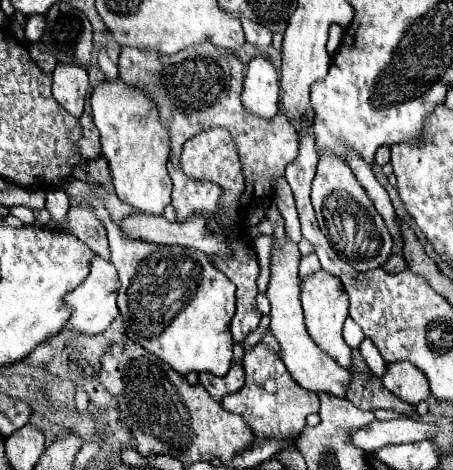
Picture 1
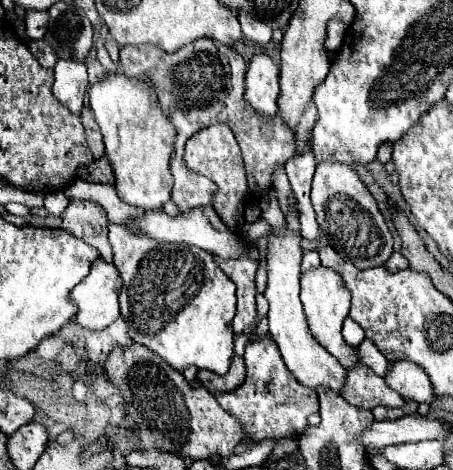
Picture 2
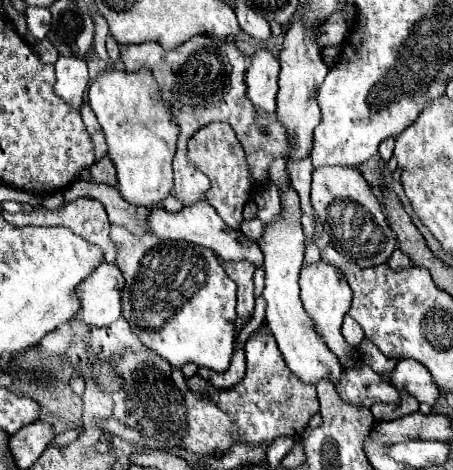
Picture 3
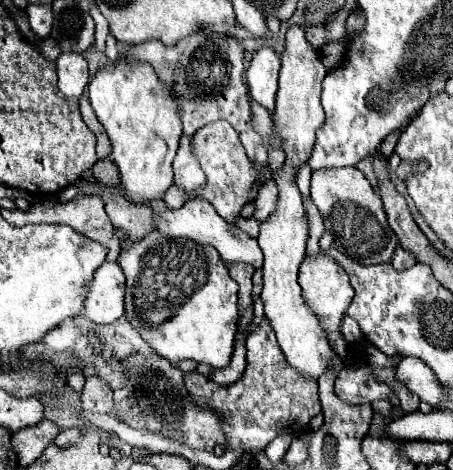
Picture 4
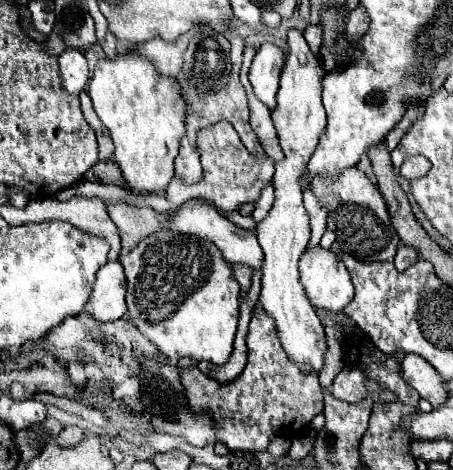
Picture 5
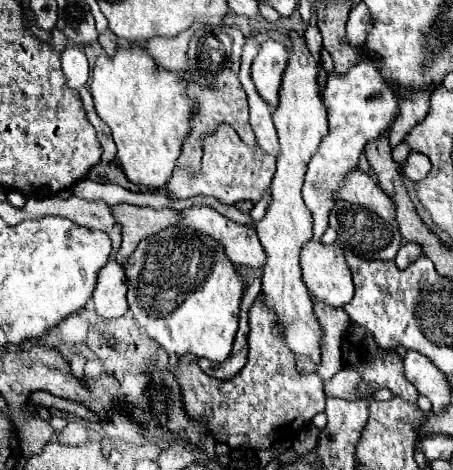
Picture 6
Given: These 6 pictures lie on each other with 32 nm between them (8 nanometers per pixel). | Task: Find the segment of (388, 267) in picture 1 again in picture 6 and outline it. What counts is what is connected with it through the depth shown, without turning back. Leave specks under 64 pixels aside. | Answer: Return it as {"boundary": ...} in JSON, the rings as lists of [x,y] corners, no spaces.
{"boundary":[[[402,244],[396,258],[394,258],[394,262],[396,262],[398,268],[408,268],[408,264],[416,262],[420,254],[422,254],[422,250],[420,250],[418,244]]]}

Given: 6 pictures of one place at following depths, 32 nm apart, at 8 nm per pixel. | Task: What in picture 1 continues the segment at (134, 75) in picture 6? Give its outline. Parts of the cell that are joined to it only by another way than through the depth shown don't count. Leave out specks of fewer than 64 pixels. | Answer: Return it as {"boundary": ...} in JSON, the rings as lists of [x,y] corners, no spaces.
{"boundary":[[[120,78],[104,82],[92,92],[92,118],[100,132],[102,156],[108,160],[116,196],[132,208],[160,216],[170,204],[172,180],[166,172],[170,154],[168,128],[160,122],[156,104],[144,92],[128,88]]]}

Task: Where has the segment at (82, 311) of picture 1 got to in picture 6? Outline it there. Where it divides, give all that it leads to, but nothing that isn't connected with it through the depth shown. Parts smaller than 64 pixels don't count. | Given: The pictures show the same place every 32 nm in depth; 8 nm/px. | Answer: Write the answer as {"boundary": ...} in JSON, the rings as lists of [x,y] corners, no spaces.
{"boundary":[[[110,260],[98,272],[98,282],[92,292],[94,312],[106,320],[124,316],[128,310],[126,290],[128,290],[128,280],[124,276],[124,268],[118,266],[116,260]]]}

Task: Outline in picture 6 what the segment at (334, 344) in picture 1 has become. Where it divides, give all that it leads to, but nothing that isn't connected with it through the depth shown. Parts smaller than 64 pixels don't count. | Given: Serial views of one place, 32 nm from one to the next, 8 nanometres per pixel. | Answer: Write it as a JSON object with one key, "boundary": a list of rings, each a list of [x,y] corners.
{"boundary":[[[308,242],[302,248],[300,254],[300,268],[302,268],[302,280],[308,288],[308,294],[314,302],[322,302],[328,304],[332,308],[340,308],[344,304],[348,304],[354,296],[354,284],[352,284],[352,276],[350,276],[350,268],[344,260],[342,248],[338,246],[324,246],[320,242]]]}

